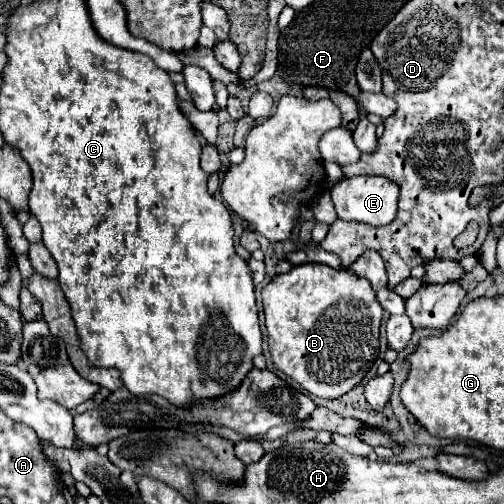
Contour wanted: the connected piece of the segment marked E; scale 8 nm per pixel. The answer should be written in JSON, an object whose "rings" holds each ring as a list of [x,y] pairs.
{"rings":[[[352,176],[340,180],[332,188],[332,202],[336,206],[338,218],[342,220],[354,220],[362,224],[372,224],[372,226],[386,226],[390,220],[396,218],[396,208],[398,208],[398,192],[400,188],[386,180],[384,176]]]}

